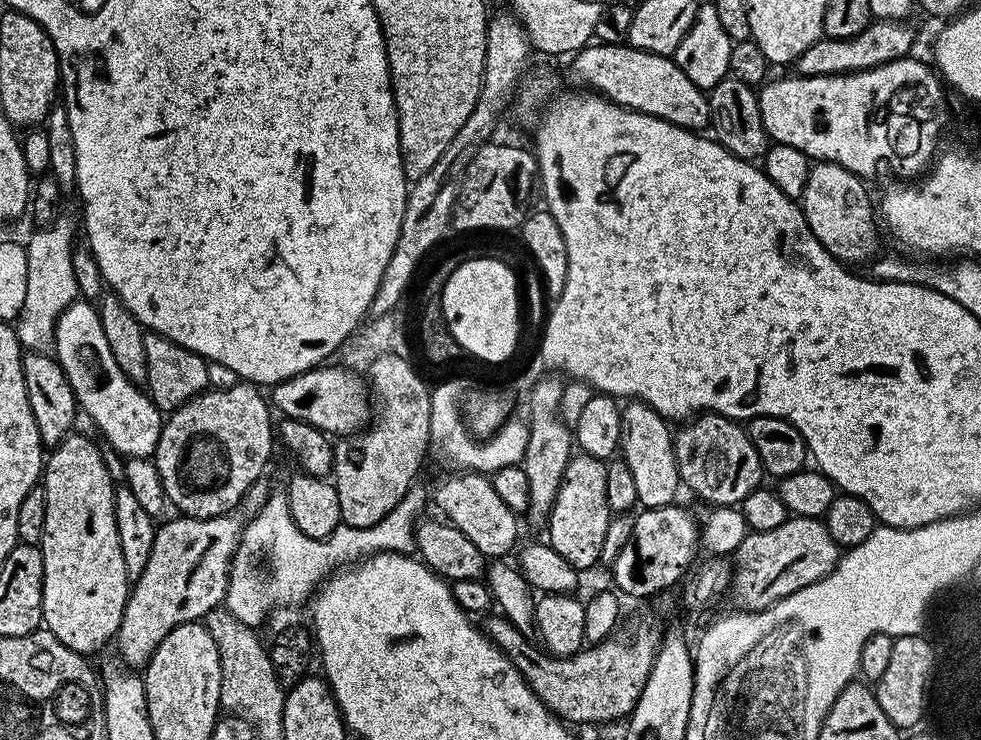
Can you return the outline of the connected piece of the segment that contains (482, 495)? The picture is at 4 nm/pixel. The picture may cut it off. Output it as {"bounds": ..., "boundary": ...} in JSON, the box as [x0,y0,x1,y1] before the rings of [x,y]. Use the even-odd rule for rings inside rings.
{"bounds":[436,470,517,558],"boundary":[[[471,470],[461,471],[460,476],[448,476],[436,488],[436,504],[445,512],[443,515],[486,558],[504,558],[509,554],[512,547],[515,549],[516,544],[516,520],[517,513],[511,511],[507,504],[502,502],[502,498],[492,485],[491,479],[487,475]],[[516,544],[516,545],[515,545]]]}

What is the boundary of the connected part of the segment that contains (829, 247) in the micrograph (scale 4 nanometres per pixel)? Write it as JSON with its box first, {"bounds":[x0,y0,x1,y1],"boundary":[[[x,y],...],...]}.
{"bounds":[800,161,877,266],"boundary":[[[817,161],[809,167],[806,188],[804,188],[800,199],[803,216],[806,218],[811,232],[818,238],[818,242],[822,242],[822,246],[832,257],[848,266],[856,266],[852,264],[862,262],[868,257],[868,259],[871,259],[876,246],[877,221],[874,204],[873,201],[871,204],[868,192],[863,184],[865,183],[861,177],[846,170],[839,163]]]}

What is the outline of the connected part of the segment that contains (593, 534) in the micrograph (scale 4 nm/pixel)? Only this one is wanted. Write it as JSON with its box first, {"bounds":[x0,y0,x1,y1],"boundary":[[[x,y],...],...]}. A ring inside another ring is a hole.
{"bounds":[546,454,614,570],"boundary":[[[583,454],[573,455],[572,461],[566,466],[566,474],[562,474],[562,482],[558,486],[556,498],[574,498],[576,500],[576,512],[551,512],[546,525],[547,543],[552,545],[570,566],[577,570],[583,568],[597,567],[602,550],[602,538],[608,529],[608,521],[612,519],[614,513],[606,502],[606,470],[605,461],[586,456]],[[584,494],[584,500],[578,500]],[[554,514],[588,514],[588,528],[578,528],[570,526],[568,522],[560,520]]]}

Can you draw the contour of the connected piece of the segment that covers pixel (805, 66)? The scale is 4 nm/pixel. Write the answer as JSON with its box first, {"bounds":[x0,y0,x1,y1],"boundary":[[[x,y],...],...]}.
{"bounds":[794,19,912,76],"boundary":[[[873,19],[872,23],[862,30],[862,34],[854,34],[854,38],[845,40],[829,40],[821,38],[810,46],[799,58],[794,61],[794,68],[801,76],[837,76],[843,72],[864,72],[867,68],[877,68],[883,64],[889,64],[895,60],[903,60],[909,55],[912,48],[912,32],[908,29],[909,25],[902,20],[877,20]]]}

